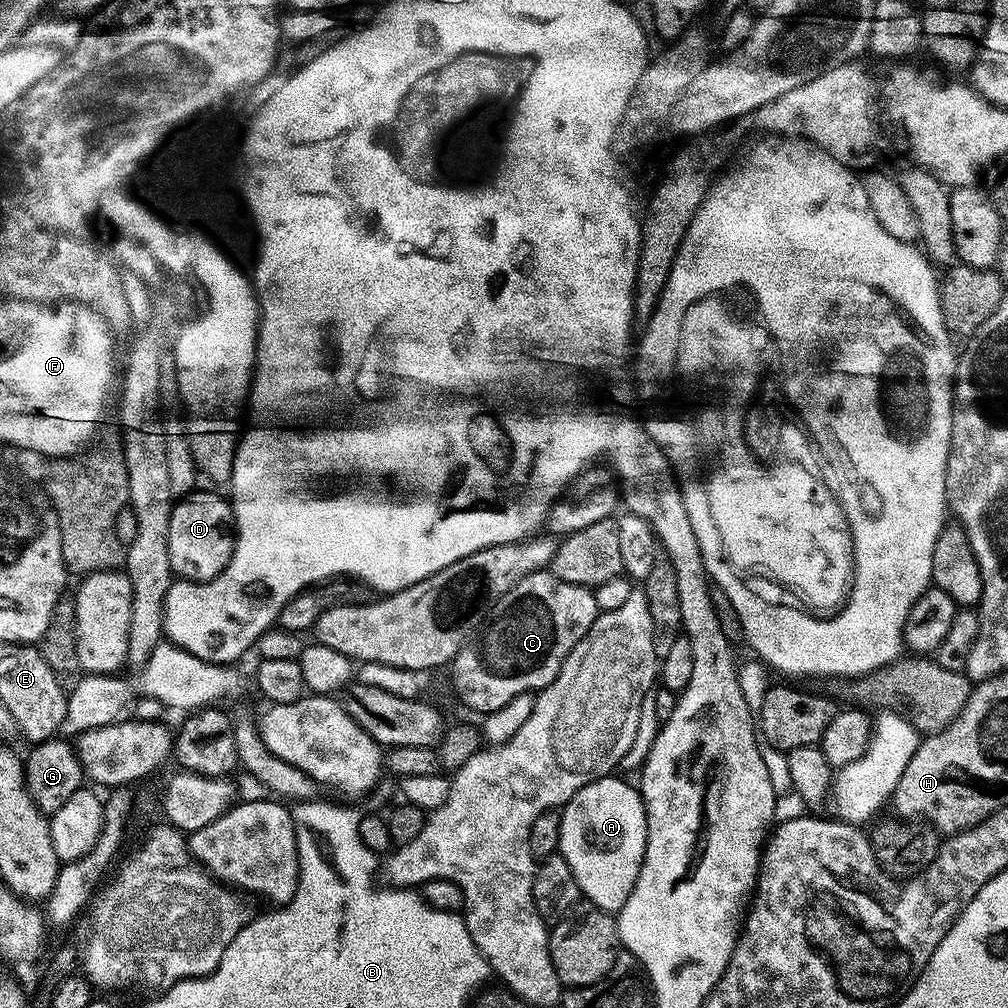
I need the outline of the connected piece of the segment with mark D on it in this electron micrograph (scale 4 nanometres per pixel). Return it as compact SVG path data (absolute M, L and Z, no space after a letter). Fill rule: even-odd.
M192 490L177 499L169 514L169 562L177 577L193 582L213 580L232 557L234 543L230 531L230 504L216 492Z

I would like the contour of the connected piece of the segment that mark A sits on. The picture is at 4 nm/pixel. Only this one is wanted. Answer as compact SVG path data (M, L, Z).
M609 774L600 777L598 780L592 781L584 788L579 788L573 796L568 799L567 804L562 808L562 819L560 822L560 847L558 849L559 855L563 856L564 860L570 866L570 870L574 874L574 878L581 893L585 897L589 896L593 900L597 909L603 910L609 914L619 913L620 908L628 900L628 896L632 893L632 887L636 885L636 879L640 873L640 864L644 861L644 847L648 845L648 818L644 814L644 797L640 795L635 787L632 788L624 780L619 780L616 774Z

